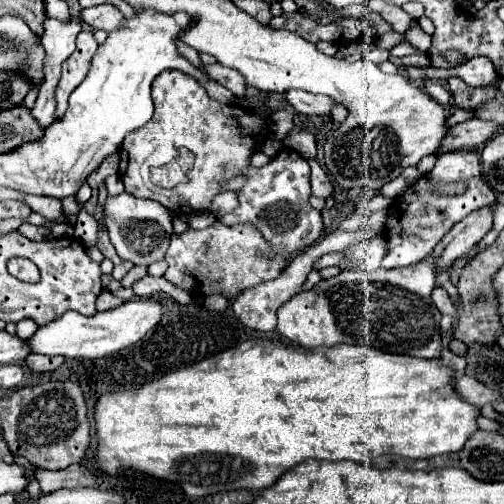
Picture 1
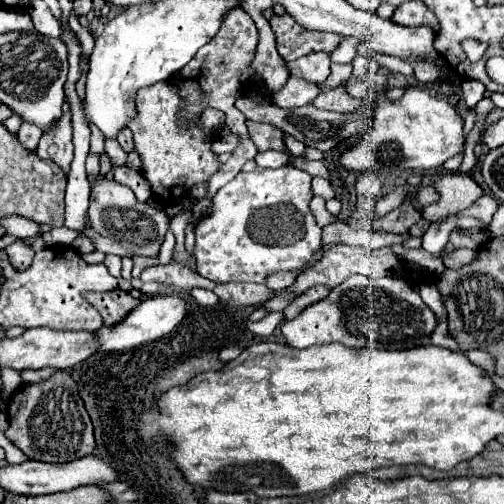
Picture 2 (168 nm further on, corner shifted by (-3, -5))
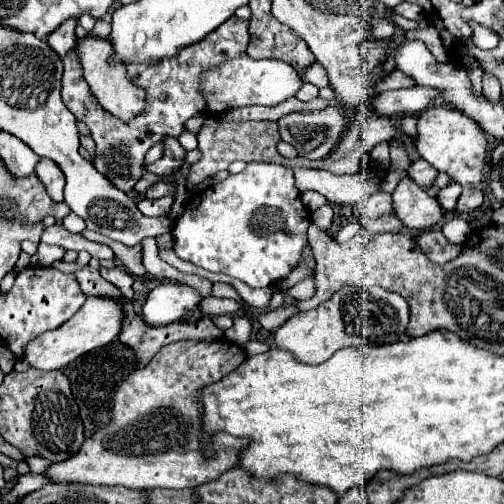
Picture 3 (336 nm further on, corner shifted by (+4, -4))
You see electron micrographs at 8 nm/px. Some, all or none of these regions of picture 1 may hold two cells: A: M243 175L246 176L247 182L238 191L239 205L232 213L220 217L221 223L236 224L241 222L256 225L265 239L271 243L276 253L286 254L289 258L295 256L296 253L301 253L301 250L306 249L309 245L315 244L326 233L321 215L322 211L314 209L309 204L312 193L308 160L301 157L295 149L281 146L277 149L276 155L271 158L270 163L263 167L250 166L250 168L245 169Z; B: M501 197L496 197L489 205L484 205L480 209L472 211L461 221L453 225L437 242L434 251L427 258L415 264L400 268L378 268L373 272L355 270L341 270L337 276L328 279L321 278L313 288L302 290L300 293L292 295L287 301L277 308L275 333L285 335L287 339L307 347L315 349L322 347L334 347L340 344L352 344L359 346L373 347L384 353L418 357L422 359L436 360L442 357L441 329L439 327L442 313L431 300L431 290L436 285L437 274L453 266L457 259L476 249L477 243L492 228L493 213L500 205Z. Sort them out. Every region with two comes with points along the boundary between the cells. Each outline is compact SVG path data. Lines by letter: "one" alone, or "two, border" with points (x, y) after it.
A: one
B: one

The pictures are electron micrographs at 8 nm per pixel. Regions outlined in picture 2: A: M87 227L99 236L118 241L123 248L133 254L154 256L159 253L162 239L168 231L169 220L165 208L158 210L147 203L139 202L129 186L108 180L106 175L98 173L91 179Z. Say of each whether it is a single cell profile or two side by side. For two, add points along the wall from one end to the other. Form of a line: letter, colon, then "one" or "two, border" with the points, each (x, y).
A: one

